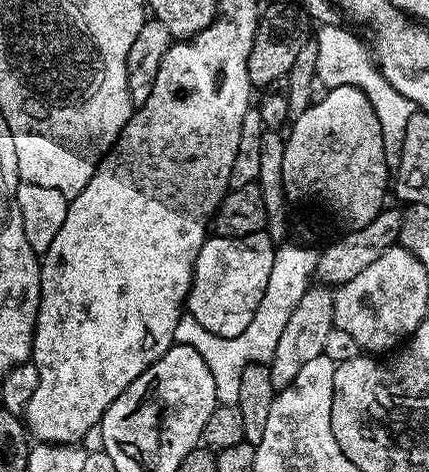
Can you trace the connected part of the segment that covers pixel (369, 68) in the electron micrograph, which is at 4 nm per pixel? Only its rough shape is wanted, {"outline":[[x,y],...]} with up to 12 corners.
{"outline":[[323,25],[316,77],[369,100],[388,165],[396,165],[413,104],[344,25]]}

